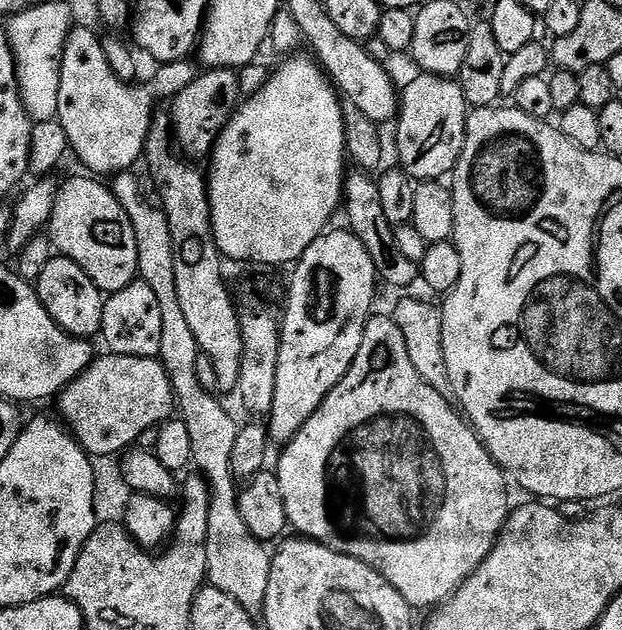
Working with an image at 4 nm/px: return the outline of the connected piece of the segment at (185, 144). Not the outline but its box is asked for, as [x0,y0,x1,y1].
[168,68,240,160]

